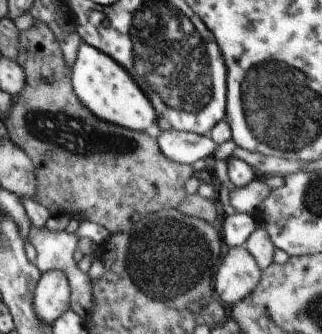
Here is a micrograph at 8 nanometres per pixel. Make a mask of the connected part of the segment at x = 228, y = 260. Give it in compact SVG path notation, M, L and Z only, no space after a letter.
M243 246L226 247L221 267L215 275L214 293L226 305L235 305L248 297L260 279L261 269L248 249Z

